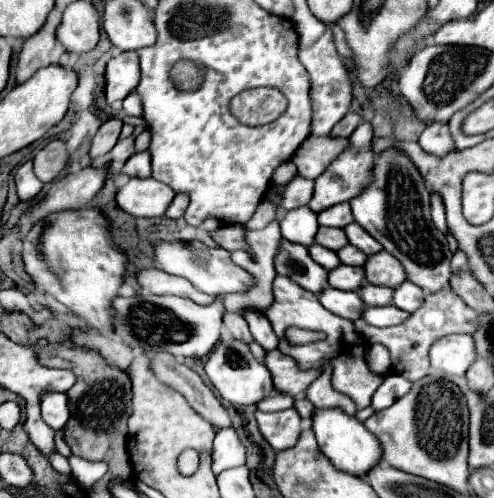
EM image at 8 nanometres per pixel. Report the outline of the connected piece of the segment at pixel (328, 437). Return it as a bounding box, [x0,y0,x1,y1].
[312,410,382,478]

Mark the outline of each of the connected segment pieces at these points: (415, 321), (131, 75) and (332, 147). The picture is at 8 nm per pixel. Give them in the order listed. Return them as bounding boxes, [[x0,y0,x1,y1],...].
[[354,288,478,382],[106,52,140,104],[292,136,348,180]]

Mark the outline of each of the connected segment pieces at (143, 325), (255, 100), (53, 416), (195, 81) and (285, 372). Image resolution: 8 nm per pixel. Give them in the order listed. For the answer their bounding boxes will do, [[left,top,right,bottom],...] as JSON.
[[112,294,224,358],[234,88,286,126],[42,392,70,430],[172,62,204,90],[266,350,322,396]]

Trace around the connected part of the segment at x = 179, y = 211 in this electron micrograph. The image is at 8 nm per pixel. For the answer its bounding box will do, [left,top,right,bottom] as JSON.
[166,192,190,218]

